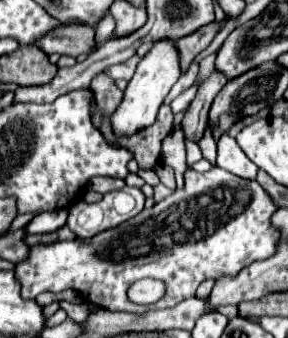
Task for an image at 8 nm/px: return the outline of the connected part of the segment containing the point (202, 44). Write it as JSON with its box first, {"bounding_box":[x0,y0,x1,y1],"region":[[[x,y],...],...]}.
{"bounding_box":[175,16,227,72],"region":[[[225,16],[223,22],[211,22],[211,24],[203,26],[203,30],[195,30],[195,34],[183,36],[183,38],[179,38],[175,42],[177,48],[179,48],[179,52],[181,52],[181,70],[183,72],[189,68],[189,64],[193,62],[193,58],[211,44],[211,40],[215,38],[215,34],[219,32],[219,28],[225,22],[227,22],[227,16]]]}

